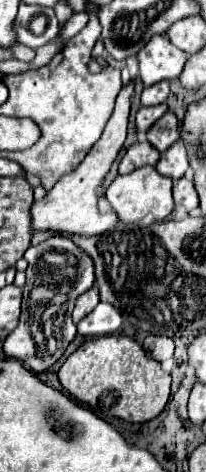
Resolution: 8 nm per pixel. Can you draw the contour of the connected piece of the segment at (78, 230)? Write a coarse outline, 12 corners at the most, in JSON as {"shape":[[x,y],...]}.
{"shape":[[133,82],[101,138],[31,206],[35,232],[91,238],[117,222],[97,210],[125,142]]}

